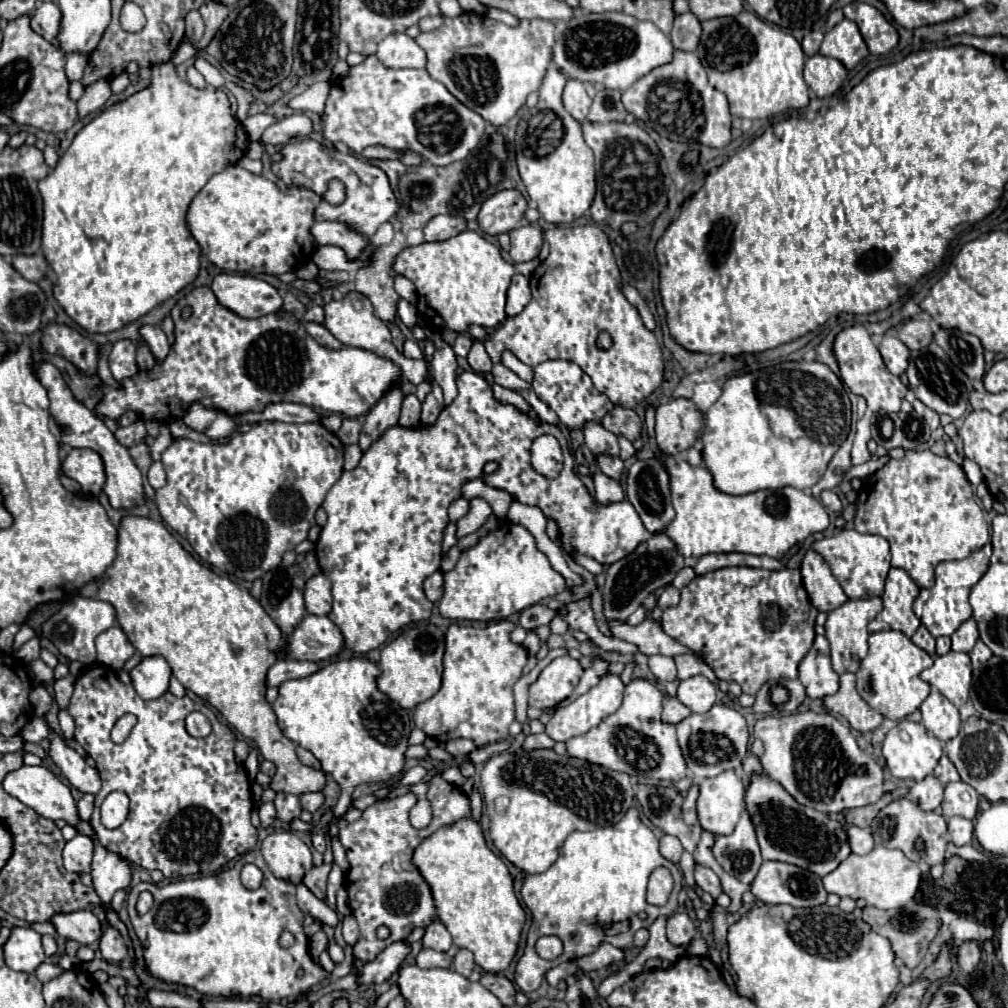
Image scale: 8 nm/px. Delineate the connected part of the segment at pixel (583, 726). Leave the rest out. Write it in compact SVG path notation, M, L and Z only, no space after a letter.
M606 675L606 677L600 679L598 685L594 685L588 693L584 693L582 697L578 697L574 703L570 703L568 707L558 709L554 713L554 717L548 721L546 733L554 741L568 741L572 737L584 735L586 731L590 731L592 727L596 727L604 717L608 717L614 711L618 711L618 707L622 705L622 695L624 695L624 683L622 683L620 675Z

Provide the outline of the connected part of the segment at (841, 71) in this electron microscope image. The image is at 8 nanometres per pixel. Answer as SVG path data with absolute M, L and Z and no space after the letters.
M814 55L806 59L804 65L804 79L806 85L818 95L818 97L828 97L840 89L844 83L848 71L846 67L834 59L834 57L824 57L824 55Z

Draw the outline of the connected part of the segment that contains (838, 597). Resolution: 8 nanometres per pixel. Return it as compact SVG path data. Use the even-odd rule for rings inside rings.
M808 549L800 569L802 569L802 583L808 591L812 605L818 611L830 613L848 601L838 579L834 579L830 565L822 559L820 553L816 553L814 549Z

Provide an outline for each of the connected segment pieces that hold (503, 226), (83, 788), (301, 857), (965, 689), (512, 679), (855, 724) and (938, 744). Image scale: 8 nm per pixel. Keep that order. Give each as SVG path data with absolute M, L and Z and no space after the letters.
M516 189L498 191L482 203L482 209L478 213L478 225L488 235L512 231L524 217L526 207L528 201L520 191Z
M50 735L50 757L60 767L62 775L70 781L72 787L76 787L80 793L96 795L102 787L100 775L94 767L88 767L84 757L78 755L74 749L66 747L64 739L58 735Z
M290 831L270 833L262 841L260 851L268 869L280 879L286 879L294 885L300 883L304 873L312 867L310 849L304 845L302 839L298 839Z
M948 651L942 657L934 659L934 665L924 669L920 677L938 689L946 699L956 707L962 707L968 699L972 685L972 665L968 653Z
M496 621L496 623L488 623L484 627L452 623L448 627L442 687L432 699L420 703L414 709L416 727L420 727L428 737L434 737L440 743L466 737L466 739L472 739L476 743L476 747L484 747L488 743L496 743L496 741L508 737L508 727L514 721L512 685L522 677L522 669L528 661L526 649L510 641L512 629L514 629L514 623L510 623L510 621Z
M854 673L840 675L840 689L834 695L824 697L824 705L828 713L844 717L852 729L860 733L874 731L882 723L882 715L876 713L856 691Z
M902 719L894 729L886 733L882 747L882 753L886 757L886 767L890 769L890 773L898 779L914 779L914 781L922 781L926 775L934 771L938 759L942 757L942 751L944 751L944 741L930 735L930 731L926 731L924 725L908 719Z

